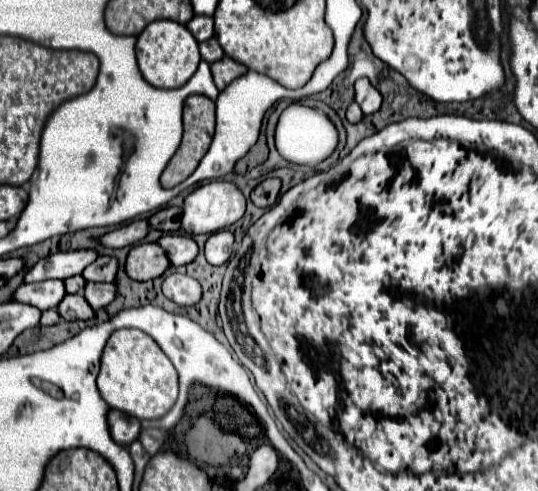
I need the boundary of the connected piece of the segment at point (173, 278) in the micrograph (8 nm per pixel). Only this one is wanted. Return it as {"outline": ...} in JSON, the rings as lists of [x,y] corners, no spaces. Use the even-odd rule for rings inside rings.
{"outline":[[[171,274],[163,282],[163,294],[179,306],[195,306],[201,300],[201,284],[185,274]]]}

